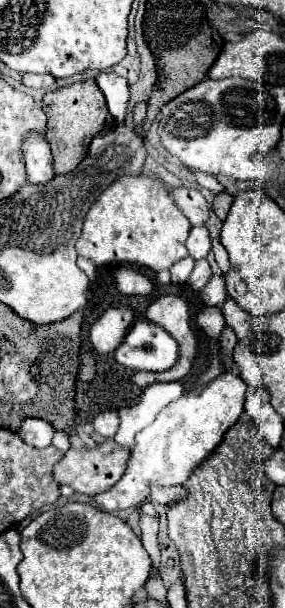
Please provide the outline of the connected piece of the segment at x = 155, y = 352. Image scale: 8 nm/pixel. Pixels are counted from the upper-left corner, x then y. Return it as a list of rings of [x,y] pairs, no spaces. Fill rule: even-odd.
[[[139,320],[133,324],[133,328],[129,330],[129,334],[125,336],[123,344],[115,350],[115,360],[129,368],[129,370],[149,370],[149,372],[165,372],[167,368],[171,368],[177,362],[177,342],[169,336],[169,332],[165,332],[163,328],[157,328],[155,324],[149,324],[147,320]]]

